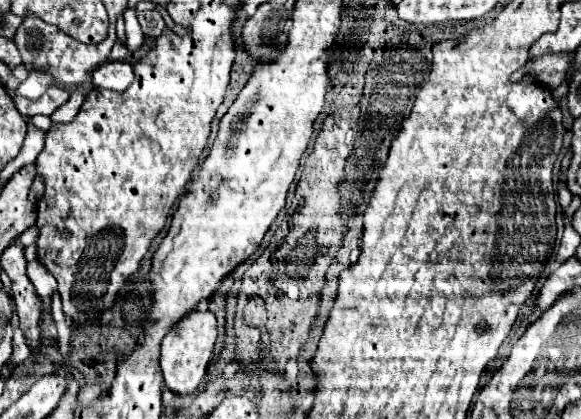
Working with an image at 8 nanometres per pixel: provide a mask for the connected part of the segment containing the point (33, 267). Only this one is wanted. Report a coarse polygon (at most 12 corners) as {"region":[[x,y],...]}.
{"region":[[38,260],[28,262],[28,278],[50,310],[56,278]]}

